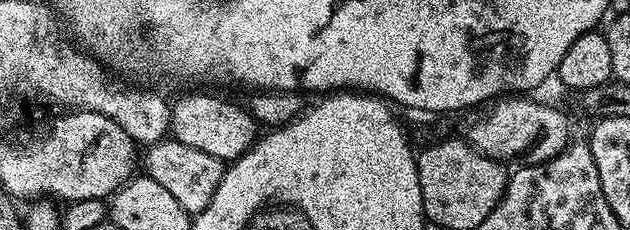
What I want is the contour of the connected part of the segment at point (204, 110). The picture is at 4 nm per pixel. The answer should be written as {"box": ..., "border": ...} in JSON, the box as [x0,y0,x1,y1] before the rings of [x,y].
{"box":[169,92,259,162],"border":[[[195,92],[172,101],[169,131],[172,139],[183,142],[183,146],[203,150],[203,154],[211,154],[211,158],[219,158],[222,162],[238,160],[259,139],[257,119],[250,115],[246,107],[241,105],[240,108],[221,96],[208,96],[205,92]]]}

